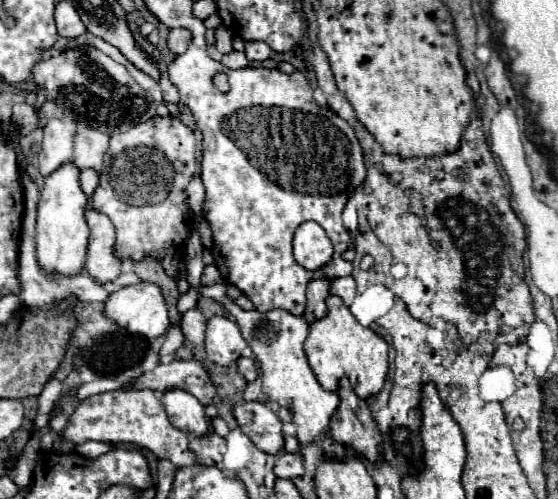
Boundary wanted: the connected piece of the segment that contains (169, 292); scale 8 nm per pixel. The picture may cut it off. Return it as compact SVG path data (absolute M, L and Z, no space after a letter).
M144 257L142 261L132 261L130 263L132 271L142 279L142 281L148 281L148 283L154 283L162 289L164 293L164 299L168 303L168 311L170 311L170 321L172 325L180 323L180 315L176 311L176 303L178 303L178 297L180 297L180 291L176 287L176 281L164 271L164 267L160 265L160 261L152 259L152 257Z

